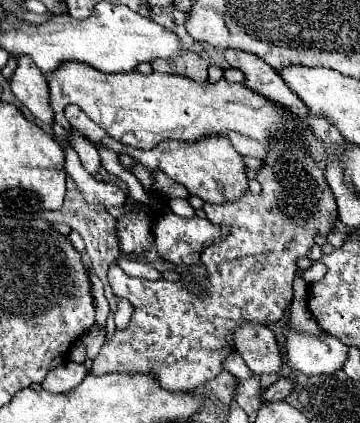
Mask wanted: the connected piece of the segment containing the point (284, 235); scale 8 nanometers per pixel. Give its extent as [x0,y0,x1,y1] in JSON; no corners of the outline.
[90,138,338,390]

